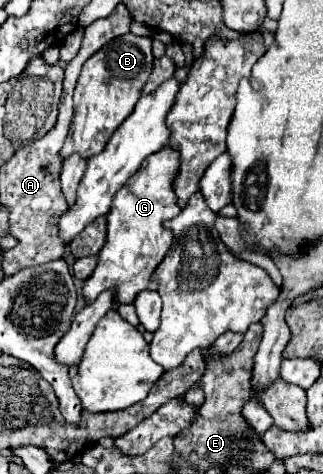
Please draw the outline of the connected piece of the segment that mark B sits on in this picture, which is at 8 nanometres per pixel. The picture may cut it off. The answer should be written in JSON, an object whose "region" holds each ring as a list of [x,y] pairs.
{"region":[[[124,34],[114,38],[102,50],[98,50],[82,68],[74,90],[74,118],[68,138],[62,146],[62,156],[78,152],[84,158],[102,152],[112,132],[132,114],[144,84],[152,70],[152,40],[146,36]]]}

